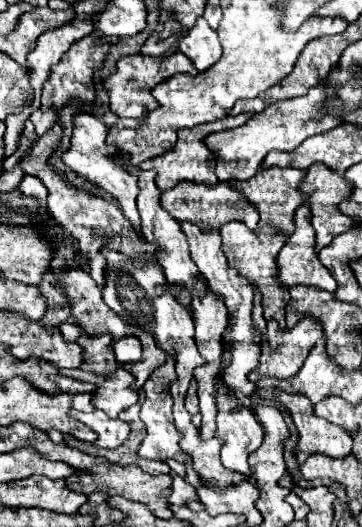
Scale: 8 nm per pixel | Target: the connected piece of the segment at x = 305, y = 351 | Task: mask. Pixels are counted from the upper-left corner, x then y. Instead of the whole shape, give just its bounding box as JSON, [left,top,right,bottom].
[249,316,323,382]

